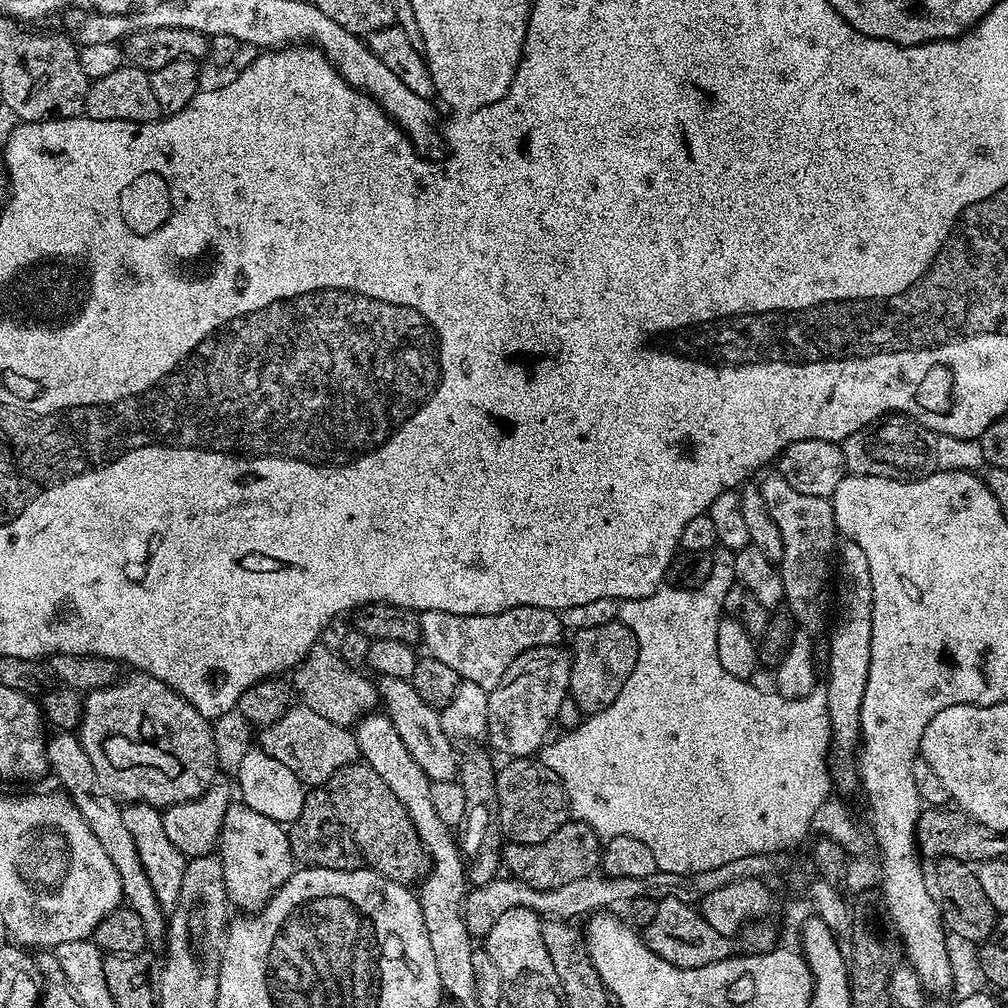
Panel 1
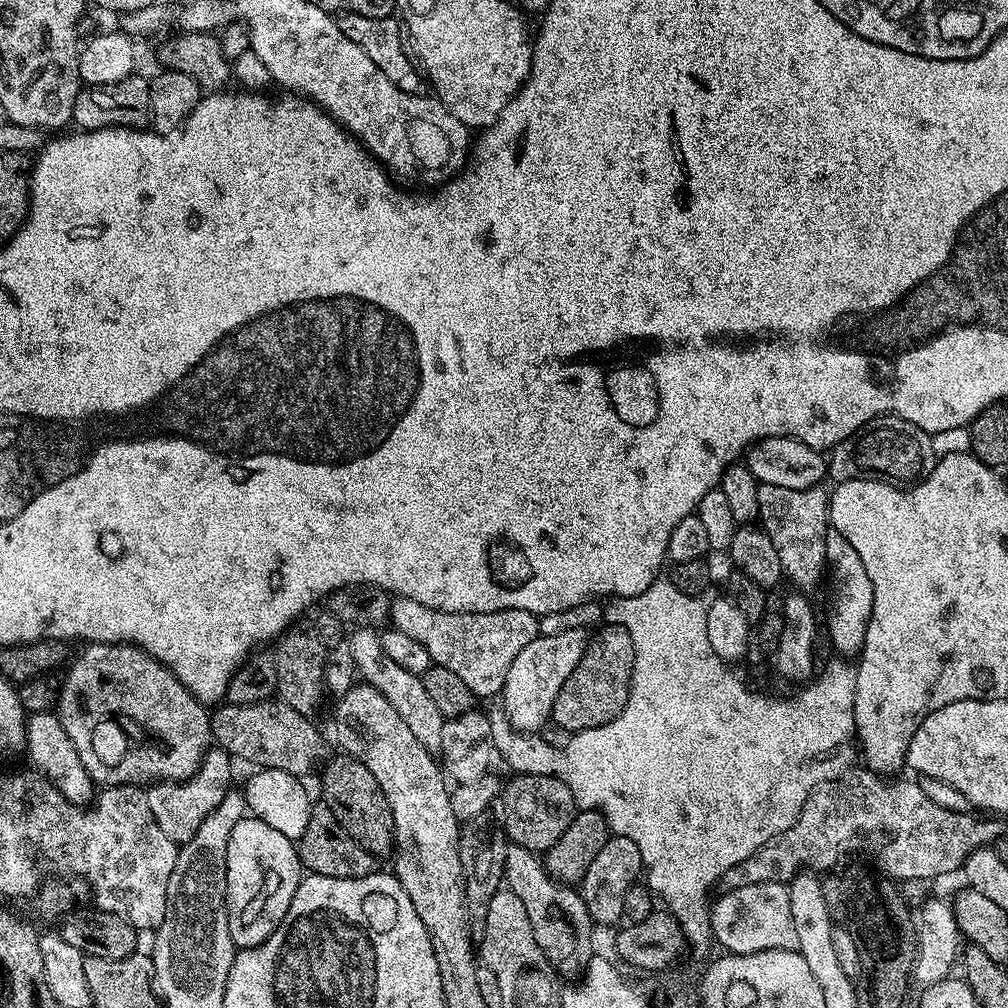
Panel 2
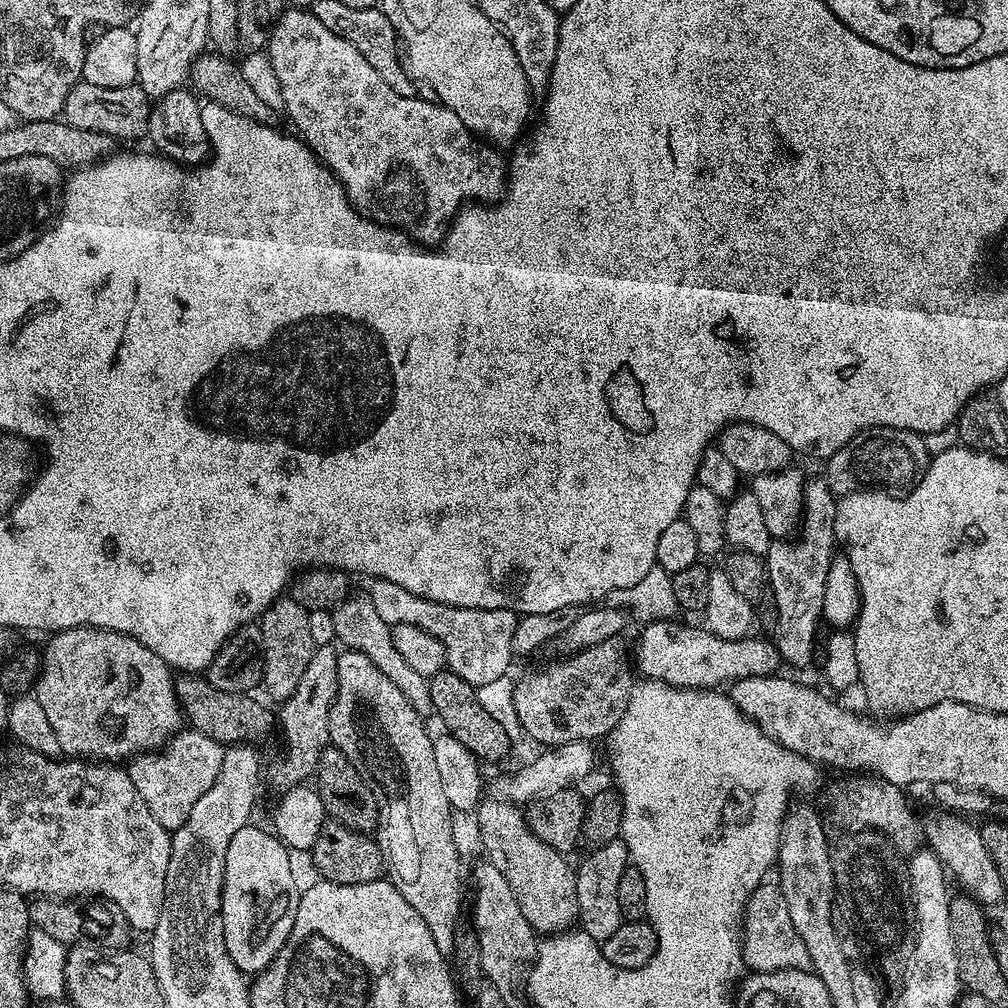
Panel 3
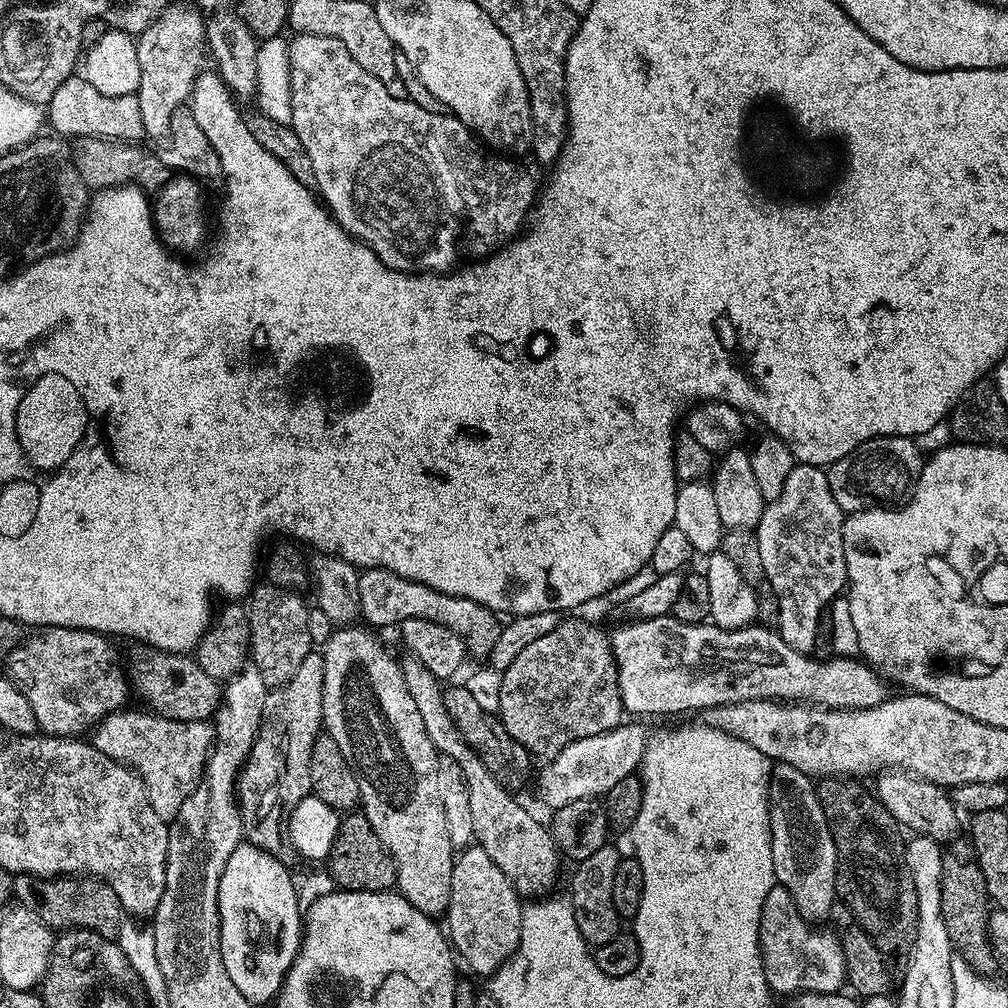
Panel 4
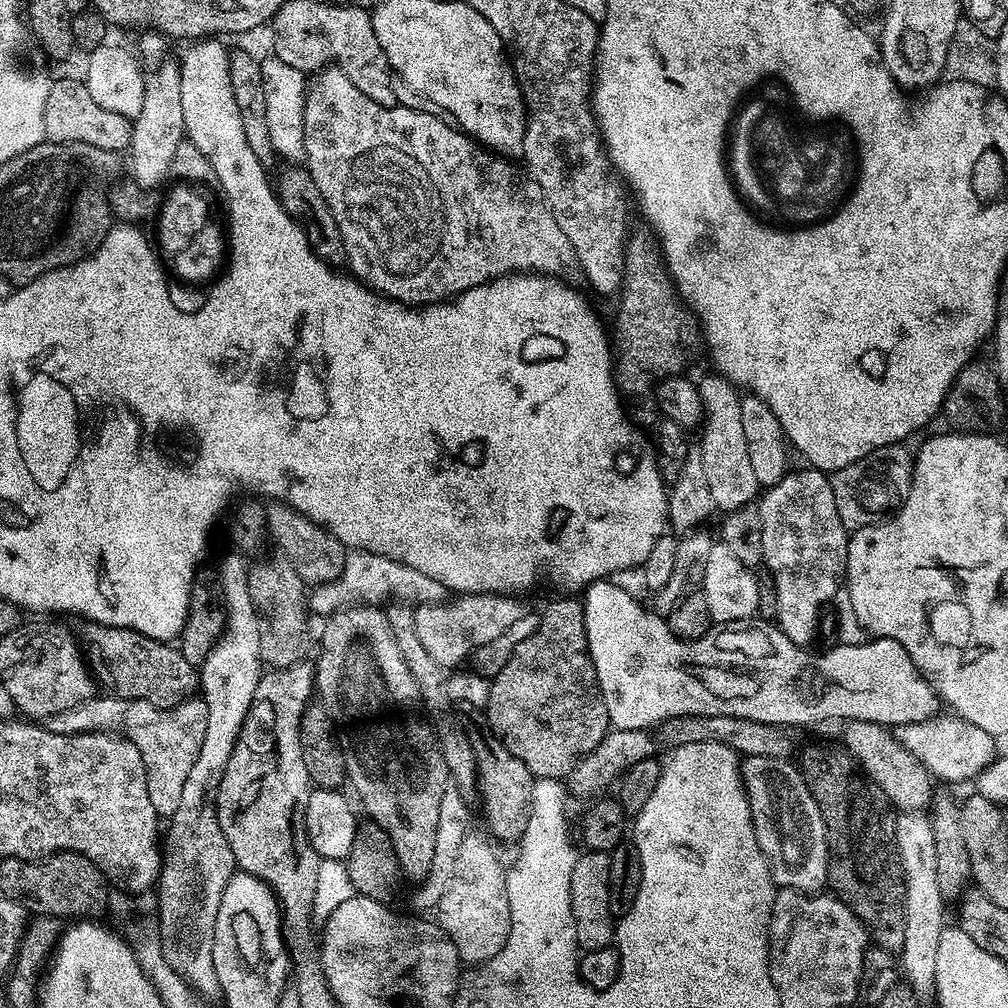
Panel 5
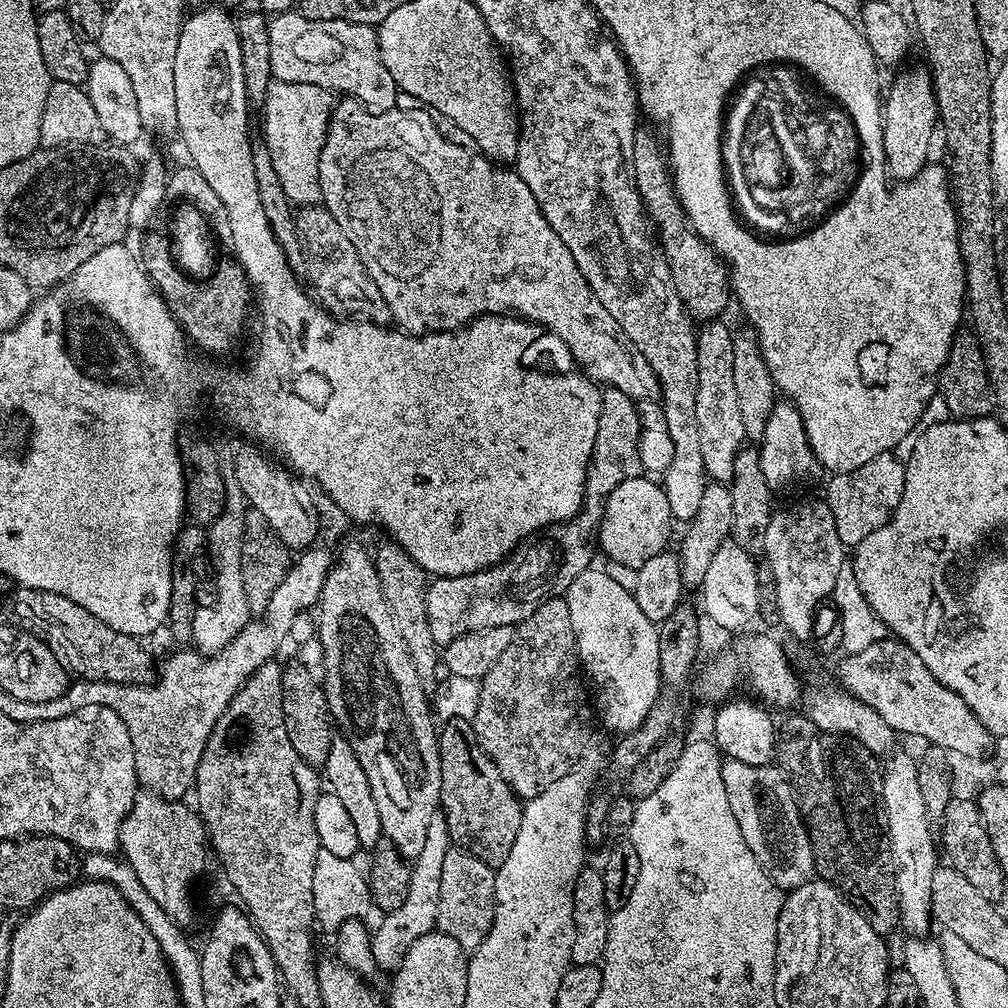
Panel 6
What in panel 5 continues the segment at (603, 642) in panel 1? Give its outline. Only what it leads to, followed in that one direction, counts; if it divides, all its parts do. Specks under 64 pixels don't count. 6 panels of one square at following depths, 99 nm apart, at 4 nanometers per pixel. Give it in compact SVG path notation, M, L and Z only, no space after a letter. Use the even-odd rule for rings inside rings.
M576 598L564 599L568 600L556 600L545 612L542 612L538 630L534 630L534 634L530 634L530 638L526 638L526 642L518 642L518 646L510 654L506 666L502 666L502 670L497 676L491 677L488 685L490 698L486 705L486 715L488 725L492 728L492 735L500 739L502 746L506 746L508 753L522 761L522 763L532 771L533 777L554 778L559 781L563 781L565 777L571 773L572 769L575 768L576 761L586 755L590 750L594 750L594 746L598 746L598 742L602 742L602 738L607 736L610 731L606 706L604 705L602 697L600 697L600 688L596 681L595 666L592 665L592 659L588 653L583 603Z

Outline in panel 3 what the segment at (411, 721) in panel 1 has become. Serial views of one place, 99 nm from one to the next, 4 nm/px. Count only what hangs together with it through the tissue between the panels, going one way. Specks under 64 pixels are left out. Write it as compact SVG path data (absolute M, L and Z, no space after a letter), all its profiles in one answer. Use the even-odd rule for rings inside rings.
M349 595L331 609L331 616L332 632L344 643L345 649L366 654L366 658L370 658L370 662L374 662L374 666L378 666L378 670L382 670L382 674L386 674L390 678L390 682L394 682L394 686L398 686L398 690L402 690L402 694L406 694L410 706L414 706L418 715L427 717L433 711L430 702L429 677L417 674L402 658L402 654L398 654L398 649L394 647L392 625L382 622L378 610L374 610L371 595Z

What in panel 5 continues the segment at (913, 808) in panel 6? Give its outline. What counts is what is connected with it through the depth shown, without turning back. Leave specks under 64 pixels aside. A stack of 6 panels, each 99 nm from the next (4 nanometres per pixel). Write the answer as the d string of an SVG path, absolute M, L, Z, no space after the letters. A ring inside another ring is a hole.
M924 814L896 816L896 852L904 868L904 913L906 914L906 942L898 953L904 967L903 979L917 997L931 997L936 991L935 959L938 938L946 925L946 902L938 890L938 866L934 862L934 830L931 819Z

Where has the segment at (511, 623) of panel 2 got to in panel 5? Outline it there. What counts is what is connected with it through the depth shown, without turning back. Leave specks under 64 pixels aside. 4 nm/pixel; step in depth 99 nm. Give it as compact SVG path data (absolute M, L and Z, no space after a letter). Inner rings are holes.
M358 548L348 552L346 562L342 566L342 574L338 579L330 580L327 584L318 584L307 593L306 608L311 615L313 612L314 615L320 616L319 618L327 618L333 612L342 612L345 608L354 608L360 605L380 606L383 605L383 600L407 602L409 605L419 606L422 604L442 604L449 599L449 596L448 588L442 586L442 582L434 582L434 578L422 574L422 570L414 570L414 566L406 566L400 560L391 560L382 554L374 554Z

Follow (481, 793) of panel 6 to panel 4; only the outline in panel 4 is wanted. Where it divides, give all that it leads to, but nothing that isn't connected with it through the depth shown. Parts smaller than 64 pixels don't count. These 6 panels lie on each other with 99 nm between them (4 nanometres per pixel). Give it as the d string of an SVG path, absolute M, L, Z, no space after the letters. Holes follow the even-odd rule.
M452 686L444 688L444 697L446 698L446 710L450 710L450 718L454 718L454 726L462 730L462 738L466 738L474 754L482 758L486 770L490 770L490 774L494 774L494 778L498 778L501 784L516 790L516 787L527 778L528 767L534 763L533 757L517 740L510 738L506 726L502 726L497 713L487 712L482 710L482 706L478 706L477 700L470 695L470 690L466 690L463 686L450 687Z

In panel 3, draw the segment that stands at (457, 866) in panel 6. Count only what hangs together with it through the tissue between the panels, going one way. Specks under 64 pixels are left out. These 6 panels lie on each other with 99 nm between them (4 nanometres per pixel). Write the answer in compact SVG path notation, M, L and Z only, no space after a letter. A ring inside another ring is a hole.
M481 862L476 868L476 905L472 908L470 924L478 934L478 946L482 950L482 970L487 983L504 990L510 986L510 968L526 966L531 969L532 962L536 959L537 933L533 932L530 922L526 922L526 917L522 915L518 898L514 898L514 890L510 890L510 882L506 882L506 878L498 874L494 865L487 862Z

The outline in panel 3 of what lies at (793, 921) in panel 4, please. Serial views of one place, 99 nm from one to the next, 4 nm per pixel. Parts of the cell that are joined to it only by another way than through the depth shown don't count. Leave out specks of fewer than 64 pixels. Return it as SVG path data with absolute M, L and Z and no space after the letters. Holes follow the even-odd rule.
M775 883L761 884L745 904L742 943L745 965L752 972L777 972L778 970L807 972L812 967L806 945L802 943L802 938L798 938L798 930L794 930L794 922L790 922L790 910L786 910L786 898Z

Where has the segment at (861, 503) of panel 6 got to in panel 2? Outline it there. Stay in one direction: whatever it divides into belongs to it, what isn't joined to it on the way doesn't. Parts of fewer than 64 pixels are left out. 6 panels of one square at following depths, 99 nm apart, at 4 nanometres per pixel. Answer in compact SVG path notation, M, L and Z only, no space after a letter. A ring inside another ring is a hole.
M885 414L876 416L870 422L866 422L850 438L846 438L841 444L831 449L826 460L826 472L829 477L833 476L836 484L847 480L883 480L897 486L911 486L924 477L929 476L934 470L938 459L938 451L932 445L933 437L923 432L914 422L906 422L900 416Z

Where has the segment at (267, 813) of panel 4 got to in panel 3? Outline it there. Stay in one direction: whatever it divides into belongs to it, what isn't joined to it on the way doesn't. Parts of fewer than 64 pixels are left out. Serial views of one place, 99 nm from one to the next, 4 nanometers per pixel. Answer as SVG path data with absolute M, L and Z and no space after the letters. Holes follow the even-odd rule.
M321 643L313 652L310 662L306 662L306 671L298 680L298 686L290 698L286 698L278 708L278 732L284 735L284 757L276 764L272 780L287 790L313 775L324 749L330 744L330 710L338 694L338 658L340 652L330 645Z

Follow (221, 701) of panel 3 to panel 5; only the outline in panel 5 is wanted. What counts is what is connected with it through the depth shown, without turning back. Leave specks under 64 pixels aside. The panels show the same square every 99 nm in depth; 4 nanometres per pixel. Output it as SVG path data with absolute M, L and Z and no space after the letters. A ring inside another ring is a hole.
M91 622L78 632L82 655L105 693L118 700L135 700L155 708L173 708L198 692L197 665L186 662L179 647L155 640L132 628L119 628Z

